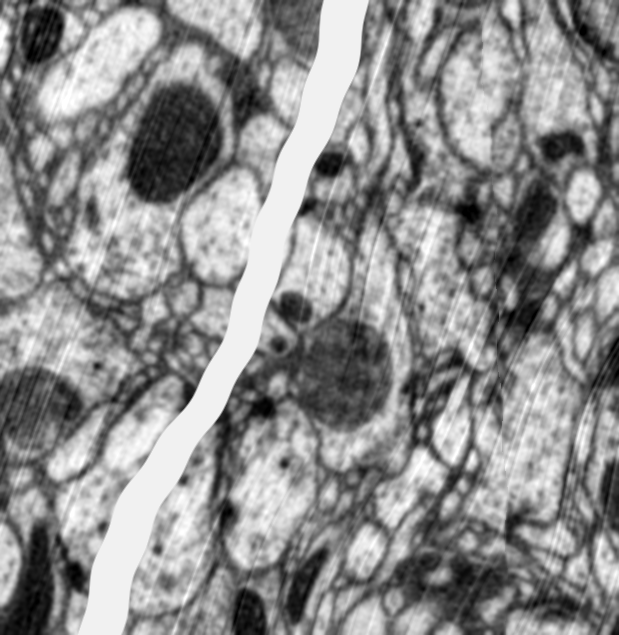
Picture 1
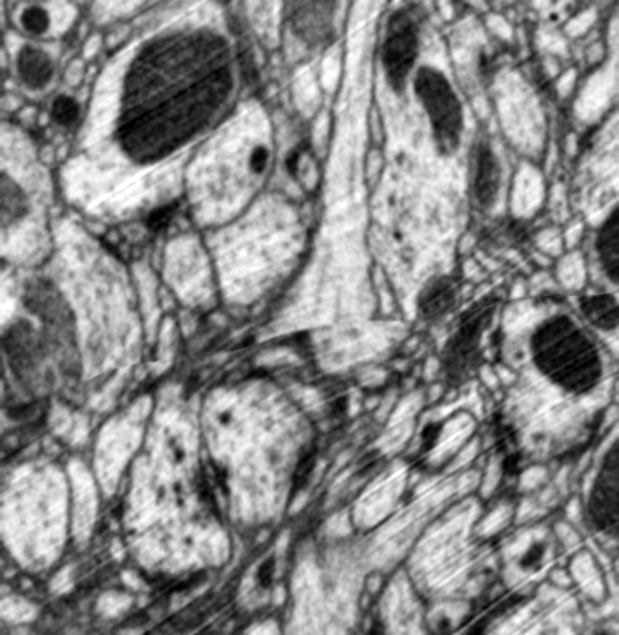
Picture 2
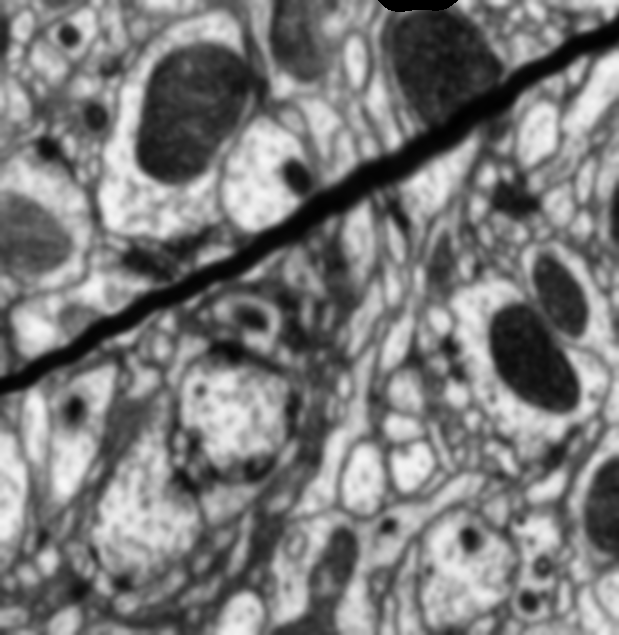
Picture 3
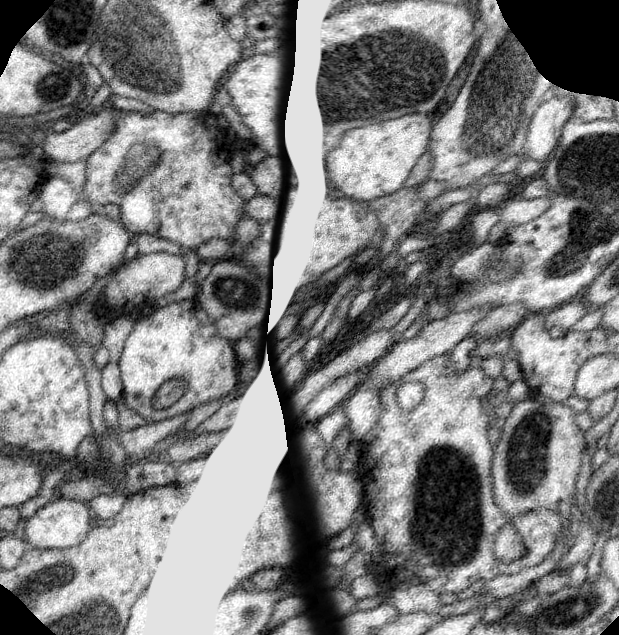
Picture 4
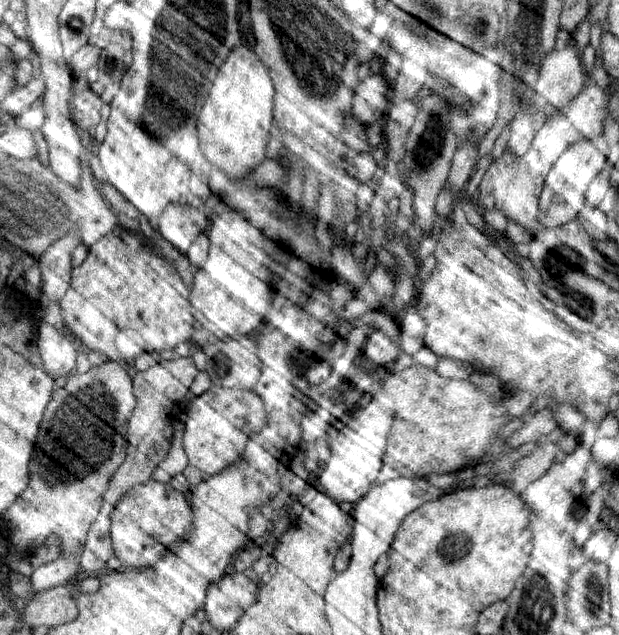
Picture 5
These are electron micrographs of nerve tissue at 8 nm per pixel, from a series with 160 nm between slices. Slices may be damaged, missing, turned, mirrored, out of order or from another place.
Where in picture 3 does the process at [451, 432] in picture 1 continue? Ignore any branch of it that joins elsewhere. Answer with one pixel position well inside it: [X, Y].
[410, 466]

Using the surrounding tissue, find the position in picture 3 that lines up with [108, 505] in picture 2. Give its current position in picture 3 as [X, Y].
[67, 502]

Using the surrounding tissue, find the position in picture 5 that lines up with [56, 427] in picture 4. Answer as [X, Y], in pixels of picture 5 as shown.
[178, 536]

